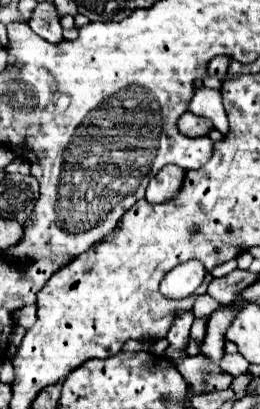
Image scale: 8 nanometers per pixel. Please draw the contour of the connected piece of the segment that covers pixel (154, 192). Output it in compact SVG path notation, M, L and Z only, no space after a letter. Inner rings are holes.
M166 165L156 177L152 177L152 181L148 183L146 189L146 201L148 203L162 203L162 201L170 201L174 199L184 183L184 169L176 167L176 165Z

